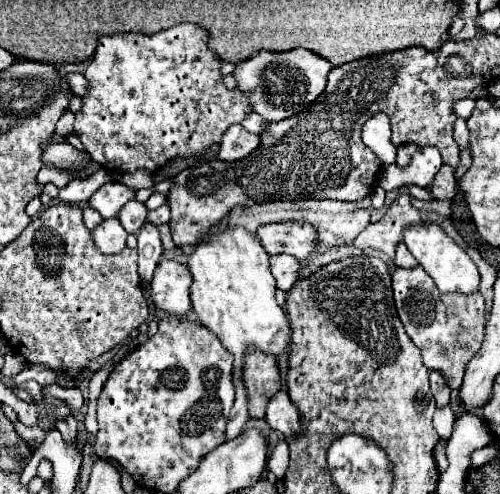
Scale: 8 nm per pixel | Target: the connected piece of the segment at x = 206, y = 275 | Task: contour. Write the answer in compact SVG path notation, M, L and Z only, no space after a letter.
M225 229L219 235L205 237L189 257L187 263L193 285L191 285L191 303L203 327L213 331L221 345L235 357L233 385L235 385L235 405L227 423L227 439L235 439L245 423L249 421L247 411L247 391L245 383L239 379L243 371L245 355L251 349L265 351L279 359L289 351L291 327L287 313L275 301L275 279L269 269L269 255L261 247L259 239L249 235L245 229Z

